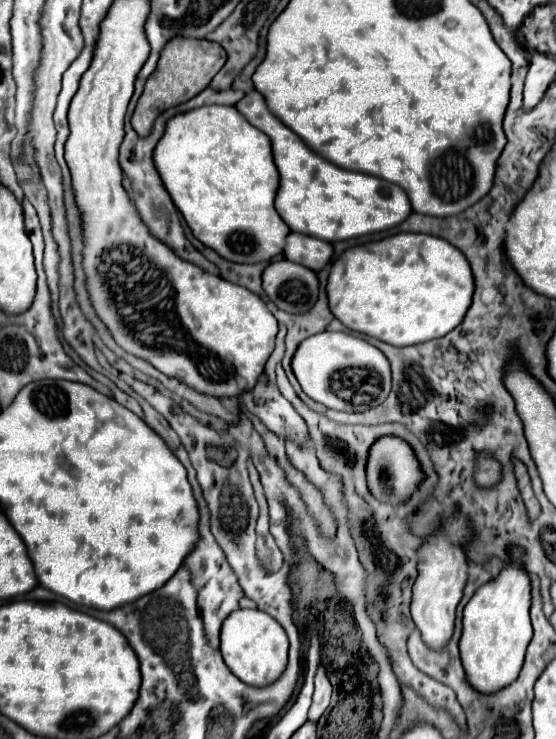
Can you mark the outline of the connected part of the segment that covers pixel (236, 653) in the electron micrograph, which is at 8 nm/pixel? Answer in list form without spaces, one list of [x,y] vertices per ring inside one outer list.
[[[236,610],[228,620],[224,620],[224,628],[220,634],[220,652],[224,656],[226,666],[234,676],[238,676],[248,686],[268,686],[276,682],[288,664],[288,636],[272,616],[260,610]]]

